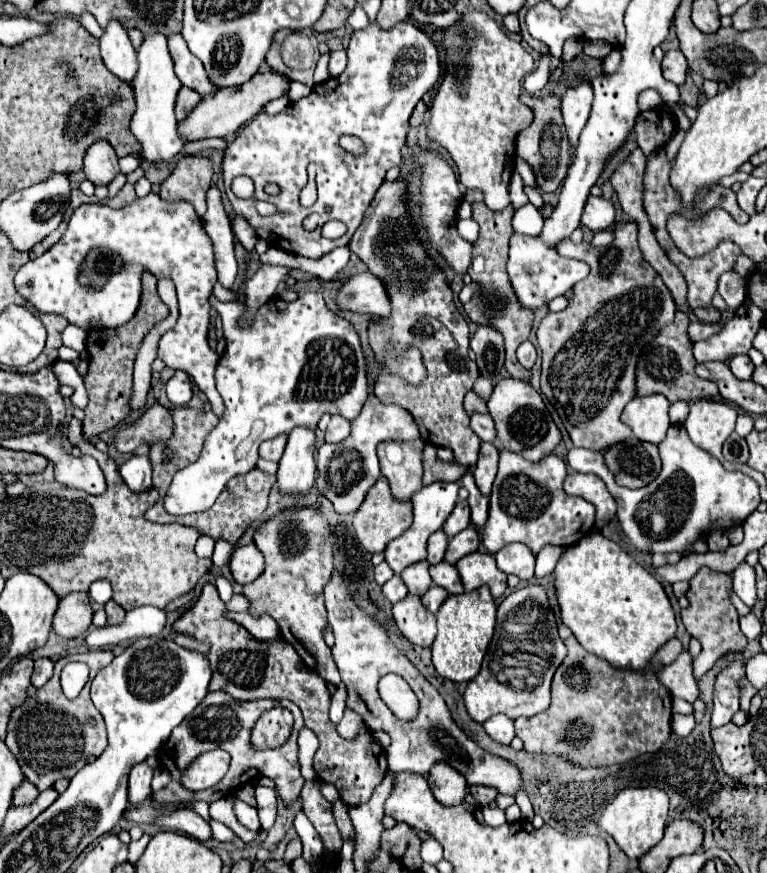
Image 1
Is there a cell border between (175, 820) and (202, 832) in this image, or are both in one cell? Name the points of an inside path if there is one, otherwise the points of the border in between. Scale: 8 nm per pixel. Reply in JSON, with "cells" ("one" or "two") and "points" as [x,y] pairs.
{"cells":"one","points":[[189,826]]}

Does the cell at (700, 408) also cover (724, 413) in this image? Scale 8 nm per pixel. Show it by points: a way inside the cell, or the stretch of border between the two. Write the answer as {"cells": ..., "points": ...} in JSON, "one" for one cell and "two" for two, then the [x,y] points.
{"cells":"one","points":[[712,408]]}

